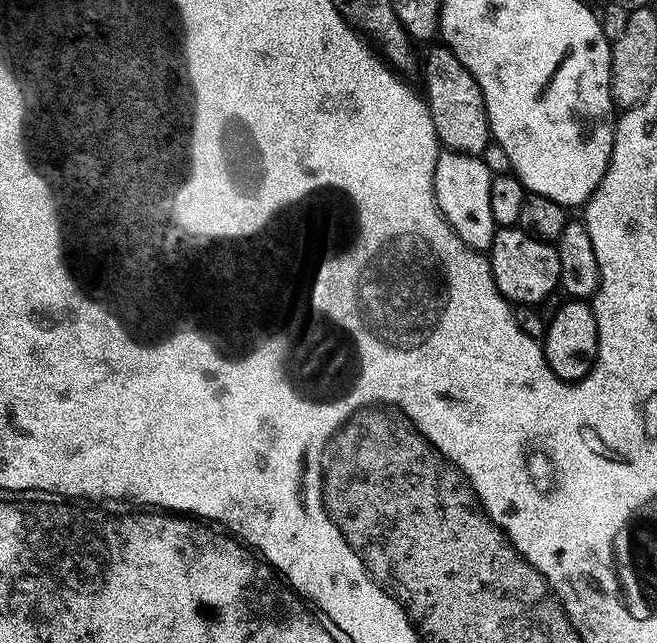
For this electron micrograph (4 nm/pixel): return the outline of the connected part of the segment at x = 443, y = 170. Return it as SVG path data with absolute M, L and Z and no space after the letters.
M444 150L436 157L434 194L440 212L467 248L482 253L487 253L494 242L497 229L494 214L490 211L490 182L493 175L480 156L467 156L461 152Z

